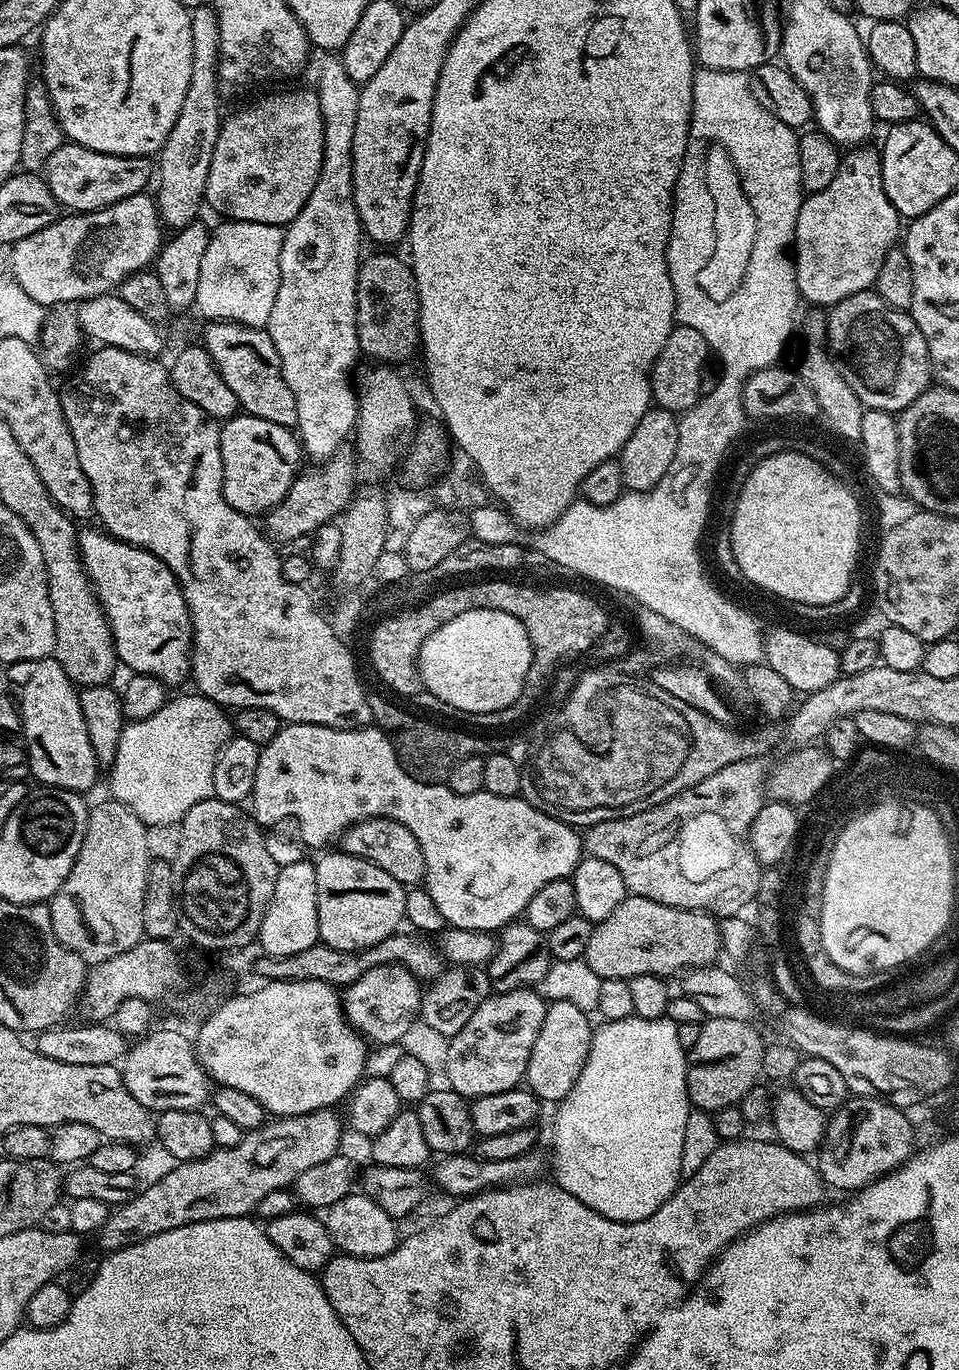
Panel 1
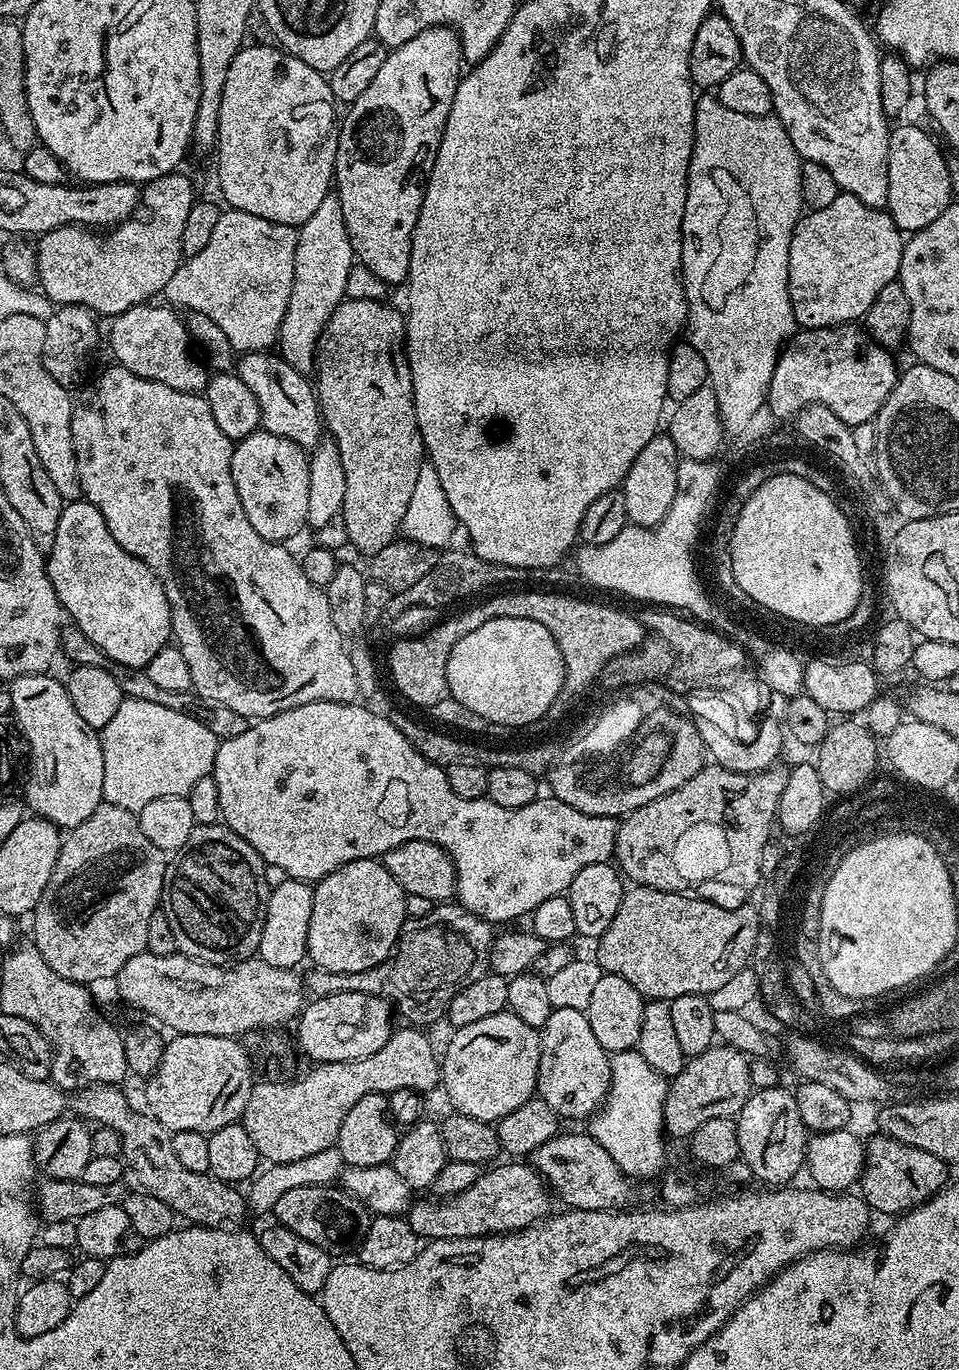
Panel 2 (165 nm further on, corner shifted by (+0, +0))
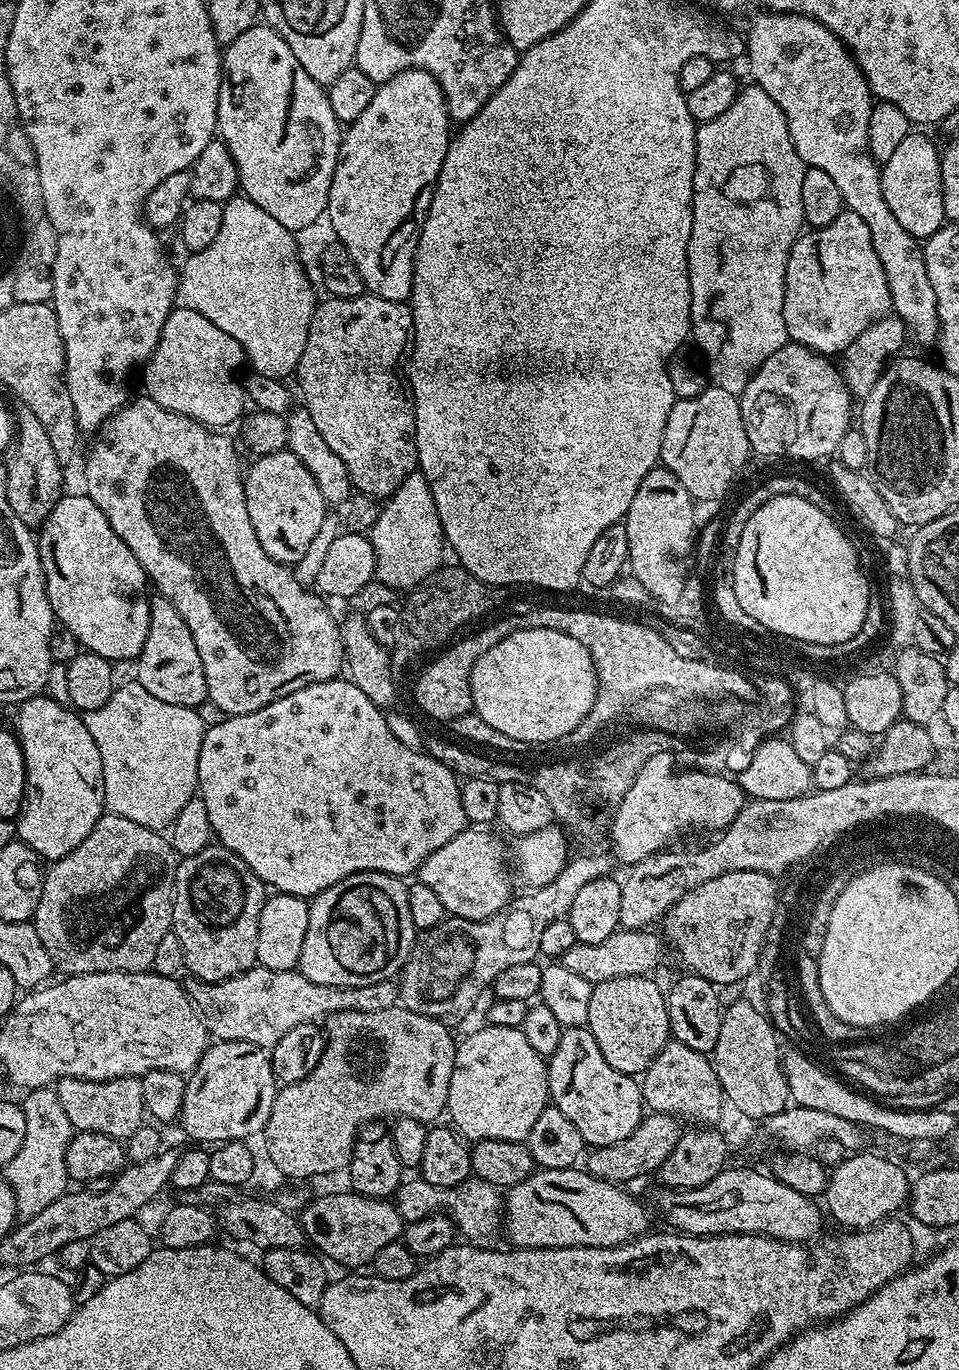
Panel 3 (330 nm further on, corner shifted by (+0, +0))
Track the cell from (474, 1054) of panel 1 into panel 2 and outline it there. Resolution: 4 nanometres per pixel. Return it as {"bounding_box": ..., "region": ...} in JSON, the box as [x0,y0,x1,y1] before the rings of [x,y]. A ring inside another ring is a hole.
{"bounding_box":[442,1010,540,1122],"region":[[[505,1010],[490,1014],[490,1018],[481,1018],[479,1022],[470,1022],[470,1026],[462,1026],[451,1034],[452,1041],[449,1042],[448,1049],[442,1052],[442,1089],[459,1115],[495,1122],[506,1118],[506,1114],[518,1110],[522,1102],[537,1095],[540,1033],[537,1029],[526,1026],[522,1018]]]}

